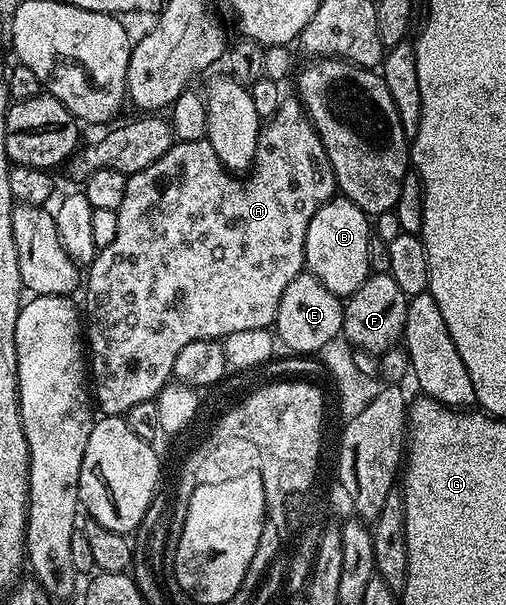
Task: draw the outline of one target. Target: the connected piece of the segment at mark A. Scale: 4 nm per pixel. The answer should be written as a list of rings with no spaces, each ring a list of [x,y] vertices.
[[[283,98],[274,116],[261,124],[256,145],[254,166],[250,168],[246,179],[235,177],[226,170],[225,165],[218,161],[216,149],[208,140],[175,142],[174,146],[164,153],[148,169],[140,169],[135,175],[129,176],[124,189],[124,201],[118,206],[116,221],[116,237],[110,245],[99,250],[93,263],[89,264],[90,276],[85,276],[86,309],[84,315],[88,320],[88,375],[92,380],[92,395],[101,414],[123,416],[126,411],[149,399],[157,400],[158,395],[171,382],[176,353],[184,349],[184,345],[192,345],[192,341],[205,339],[225,340],[232,333],[245,331],[265,331],[274,327],[276,313],[280,309],[280,297],[284,297],[284,289],[288,289],[288,281],[292,277],[303,274],[306,254],[304,241],[308,237],[308,221],[316,217],[321,207],[335,198],[336,184],[334,170],[329,163],[328,153],[321,143],[317,130],[310,124],[305,108],[297,98]]]

